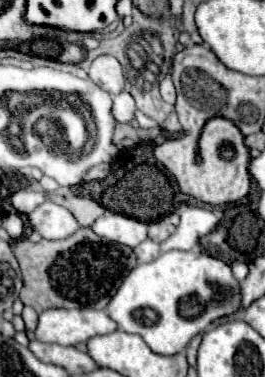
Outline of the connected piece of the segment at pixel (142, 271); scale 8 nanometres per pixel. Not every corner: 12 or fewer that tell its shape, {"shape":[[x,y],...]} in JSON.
{"shape":[[205,251],[137,265],[107,307],[159,355],[239,309]]}

